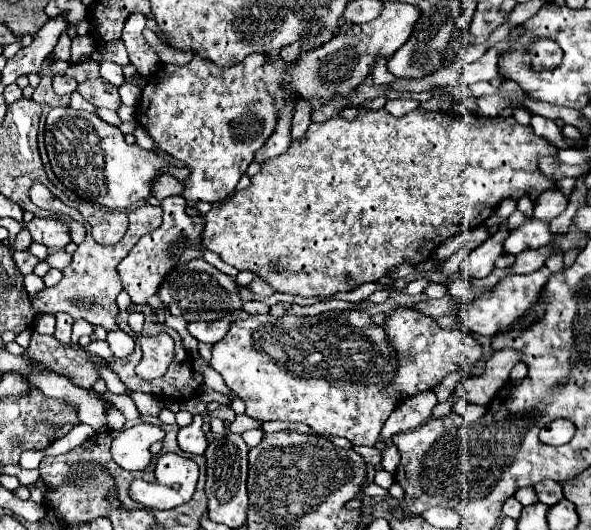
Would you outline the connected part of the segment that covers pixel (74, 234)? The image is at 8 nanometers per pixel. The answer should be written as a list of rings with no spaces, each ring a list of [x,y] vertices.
[[[59,216],[59,220],[61,222],[67,222],[69,224],[69,236],[71,236],[71,242],[75,242],[75,244],[79,244],[83,238],[85,238],[85,228],[81,226],[80,222],[74,220],[65,220],[63,216]]]

